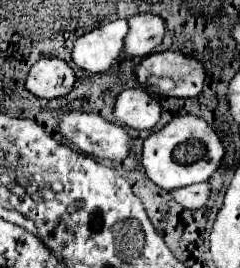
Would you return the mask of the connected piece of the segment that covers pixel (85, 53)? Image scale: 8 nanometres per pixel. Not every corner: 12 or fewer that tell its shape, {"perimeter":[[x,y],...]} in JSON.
{"perimeter":[[125,19],[75,41],[73,61],[109,71],[123,53]]}

